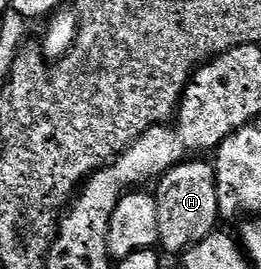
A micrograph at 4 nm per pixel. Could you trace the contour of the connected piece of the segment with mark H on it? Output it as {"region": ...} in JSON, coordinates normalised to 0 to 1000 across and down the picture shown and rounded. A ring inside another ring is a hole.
{"region":[[[716,587],[693,610],[640,632],[602,673],[605,888],[617,918],[651,937],[709,941],[766,907],[824,859],[820,829],[843,818],[835,695],[820,658],[820,613],[774,587]]]}

